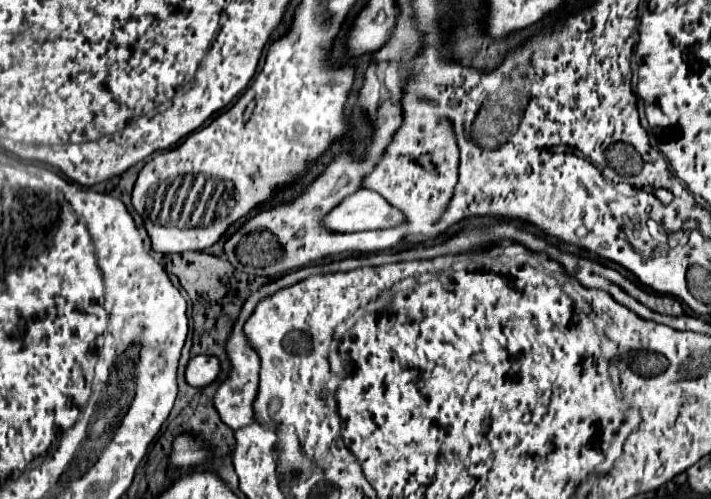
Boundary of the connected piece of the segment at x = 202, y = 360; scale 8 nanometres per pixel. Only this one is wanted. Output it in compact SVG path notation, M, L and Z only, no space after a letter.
M194 356L186 366L186 382L194 388L210 384L220 372L220 362L214 356Z

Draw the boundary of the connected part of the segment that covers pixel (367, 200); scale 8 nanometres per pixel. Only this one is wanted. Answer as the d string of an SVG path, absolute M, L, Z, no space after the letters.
M356 190L324 216L324 228L330 232L362 232L390 228L402 220L404 216L386 204L380 194L372 190Z

